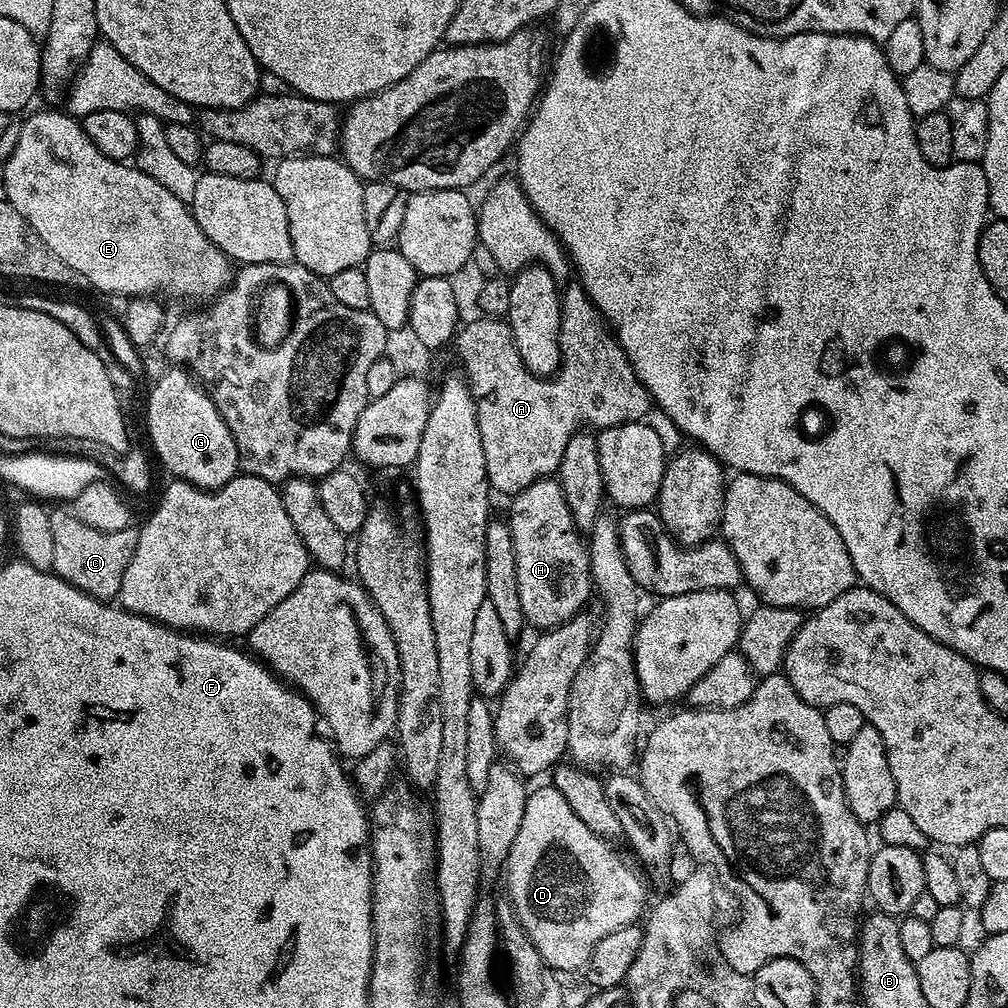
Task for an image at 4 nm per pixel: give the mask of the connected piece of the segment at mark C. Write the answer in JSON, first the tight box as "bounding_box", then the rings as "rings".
{"bounding_box":[50,506,139,601],"rings":[[[56,506],[50,511],[50,531],[54,534],[54,562],[51,571],[95,600],[115,601],[120,594],[122,574],[126,574],[130,558],[134,558],[139,531],[129,526],[117,532],[103,532],[80,521],[71,511],[63,512],[60,508],[63,507]]]}

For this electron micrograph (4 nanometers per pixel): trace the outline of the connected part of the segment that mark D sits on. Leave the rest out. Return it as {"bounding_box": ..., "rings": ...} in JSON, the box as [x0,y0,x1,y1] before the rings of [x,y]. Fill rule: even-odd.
{"bounding_box":[506,786,648,974],"rings":[[[545,786],[545,788],[538,789],[537,792],[535,789],[529,795],[526,814],[522,816],[522,827],[518,830],[518,838],[514,838],[514,846],[510,846],[508,851],[506,876],[508,872],[509,893],[507,892],[507,895],[512,901],[513,908],[516,909],[530,942],[534,942],[534,946],[538,946],[538,954],[542,954],[544,961],[556,969],[557,973],[565,974],[564,972],[576,972],[579,968],[580,971],[587,969],[588,961],[592,959],[594,950],[608,934],[614,934],[614,930],[622,930],[622,926],[627,924],[637,923],[645,915],[646,904],[644,908],[644,899],[647,898],[648,892],[644,889],[639,874],[612,847],[613,845],[609,841],[604,840],[598,834],[594,834],[594,830],[590,830],[590,826],[586,826],[586,822],[582,822],[582,818],[578,818],[578,814],[574,814],[574,810],[570,810],[570,802],[566,802],[566,798],[562,798],[562,794],[556,788]]]}

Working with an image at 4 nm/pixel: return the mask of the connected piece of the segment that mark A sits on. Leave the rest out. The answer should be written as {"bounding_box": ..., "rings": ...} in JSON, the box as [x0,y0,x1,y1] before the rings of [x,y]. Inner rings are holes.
{"bounding_box":[459,283,653,494],"rings":[[[572,283],[562,292],[562,363],[556,375],[551,378],[535,376],[524,365],[507,319],[481,315],[480,320],[472,320],[468,325],[465,323],[459,329],[460,364],[464,367],[463,375],[476,400],[476,417],[482,434],[482,450],[486,454],[488,482],[495,491],[497,488],[500,492],[515,494],[526,490],[526,486],[534,482],[559,473],[566,446],[576,432],[585,426],[592,430],[603,430],[619,424],[639,424],[647,421],[653,411],[653,398],[638,378],[638,374],[634,374],[634,366],[628,361],[620,343],[616,341],[615,331],[588,297],[588,291],[584,289],[583,284]]]}

